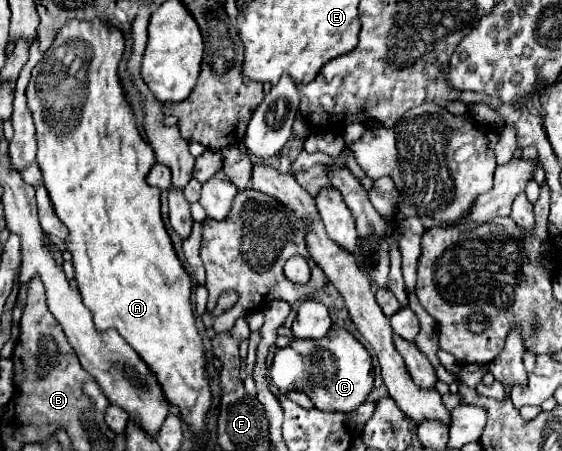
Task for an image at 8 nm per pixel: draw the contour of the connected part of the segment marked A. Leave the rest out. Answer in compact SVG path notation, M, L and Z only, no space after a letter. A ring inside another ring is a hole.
M72 19L60 29L52 47L44 55L42 67L32 69L26 89L28 107L36 125L36 159L56 215L70 231L66 247L72 251L80 295L94 315L96 329L116 329L156 373L164 397L176 405L186 423L200 433L212 395L204 369L202 337L196 329L190 307L192 281L178 261L164 229L160 215L160 189L146 183L146 173L156 163L156 153L152 153L148 141L142 139L134 109L122 87L118 67L124 49L124 33L108 21Z

